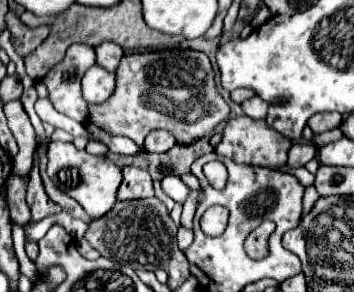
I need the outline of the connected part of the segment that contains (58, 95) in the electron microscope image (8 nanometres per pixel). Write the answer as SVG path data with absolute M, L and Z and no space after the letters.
M74 43L68 47L64 59L56 63L44 77L52 105L60 113L72 117L78 123L86 123L88 119L88 105L82 99L80 79L86 73L86 69L92 67L94 63L96 63L94 49L84 43Z

